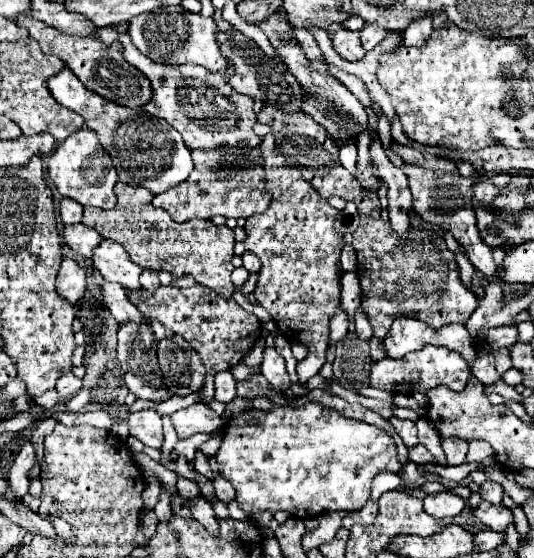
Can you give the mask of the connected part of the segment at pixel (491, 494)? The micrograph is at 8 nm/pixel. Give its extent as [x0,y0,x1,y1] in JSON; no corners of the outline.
[480,480,504,504]

